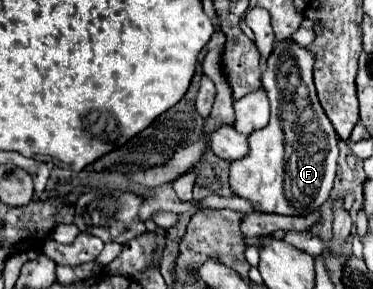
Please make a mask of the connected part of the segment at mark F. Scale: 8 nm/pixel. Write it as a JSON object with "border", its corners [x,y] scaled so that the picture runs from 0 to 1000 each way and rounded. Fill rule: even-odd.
{"border":[[[764,135],[737,156],[737,176],[716,204],[716,239],[705,253],[705,301],[727,349],[727,419],[710,446],[668,467],[668,536],[619,564],[614,640],[625,675],[673,696],[684,730],[743,737],[743,744],[828,744],[850,730],[887,675],[898,578],[903,578],[903,460],[877,412],[866,370],[855,363],[850,315],[839,294],[839,190],[802,163],[796,149]]]}

